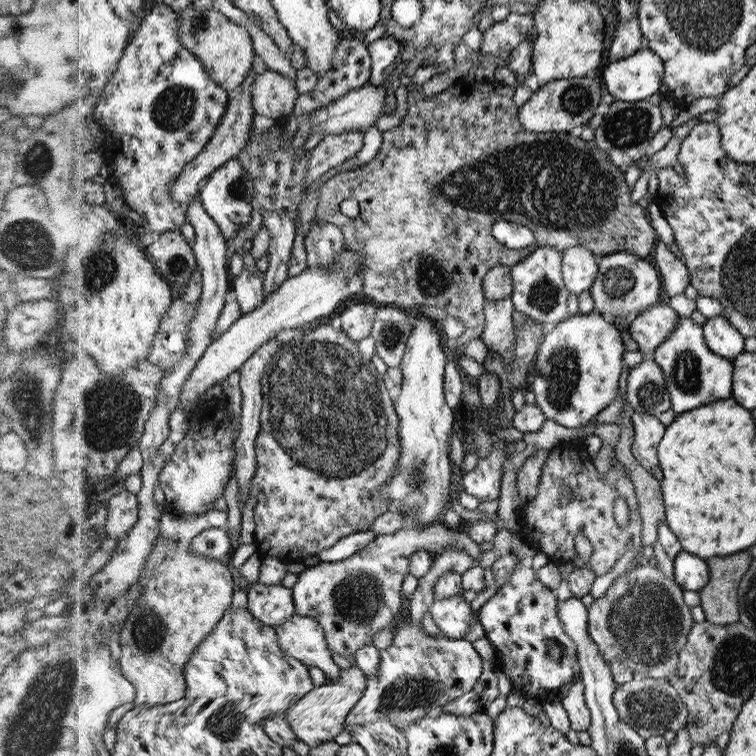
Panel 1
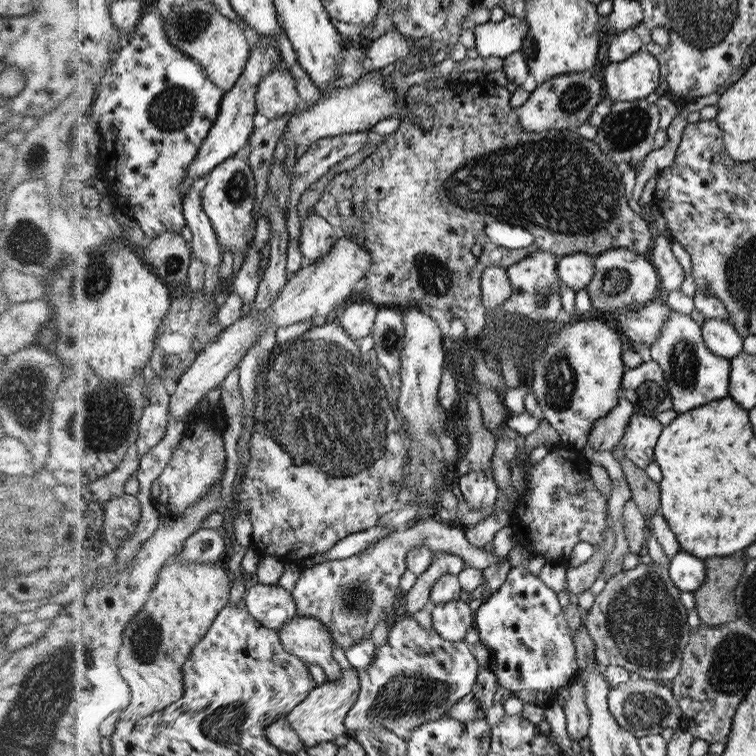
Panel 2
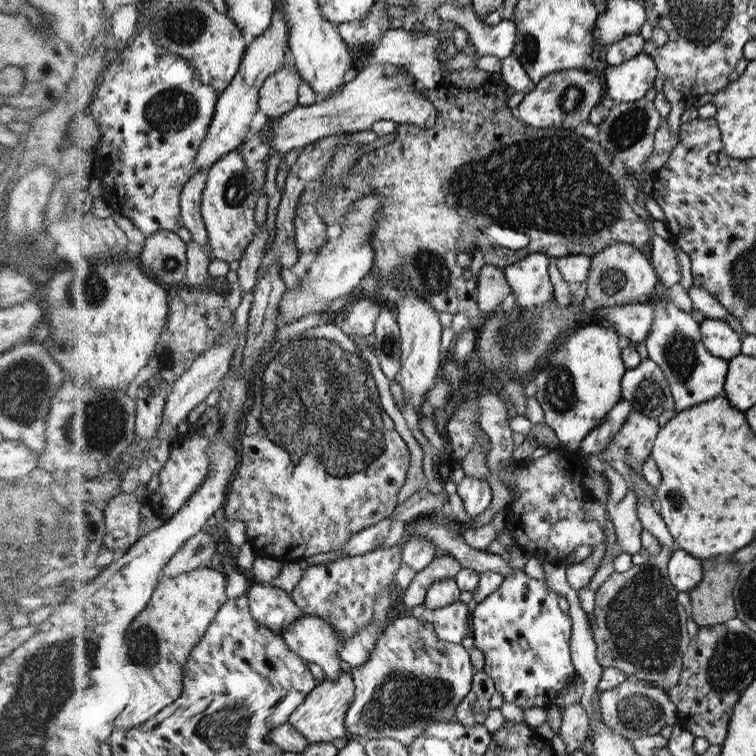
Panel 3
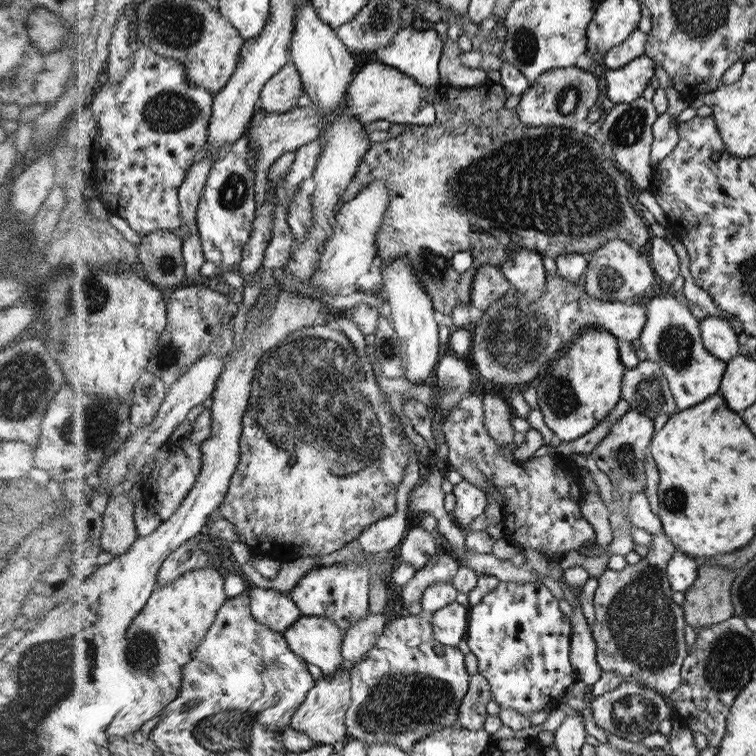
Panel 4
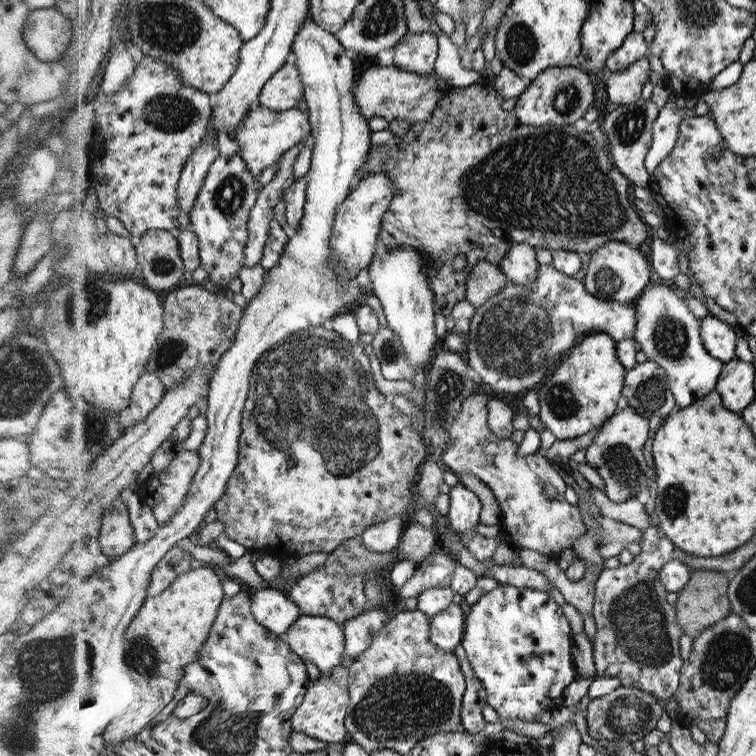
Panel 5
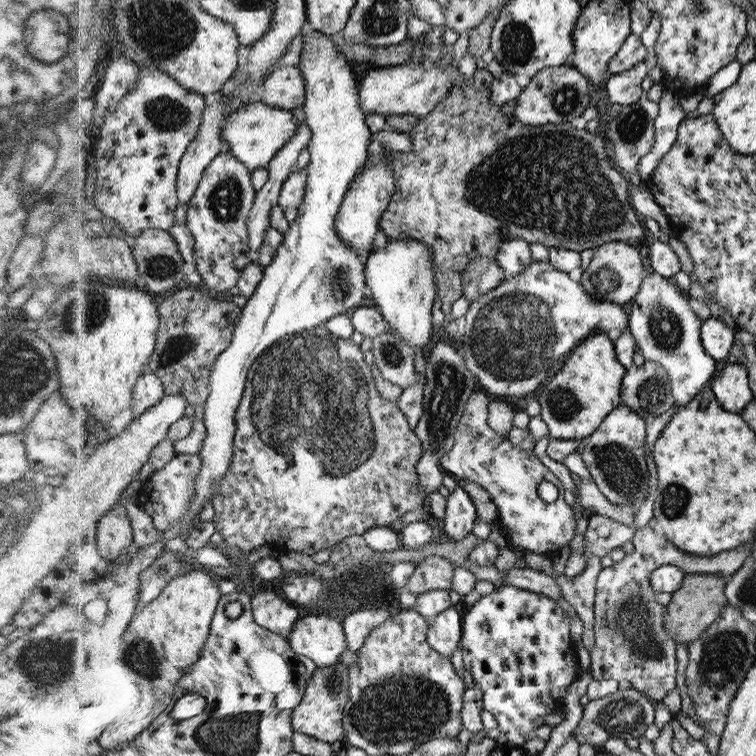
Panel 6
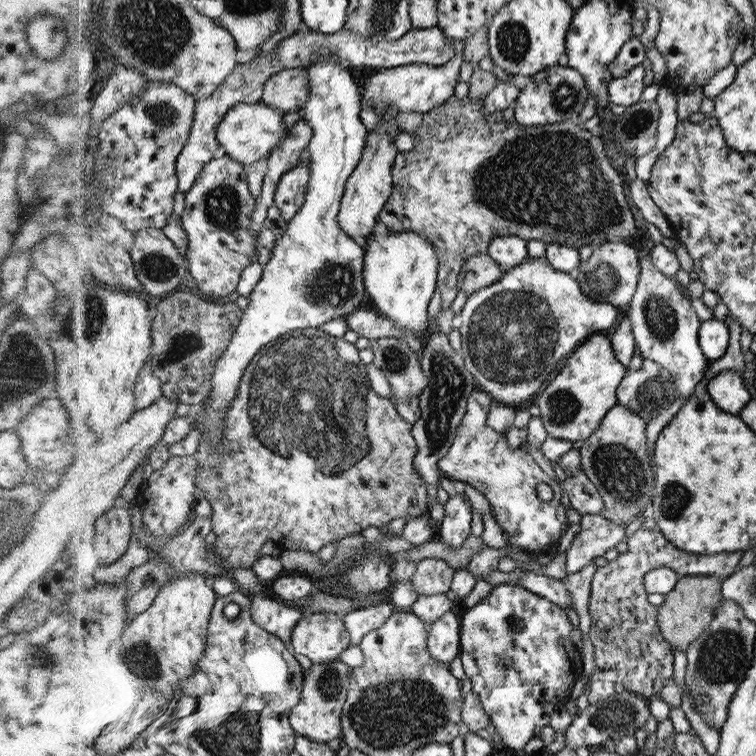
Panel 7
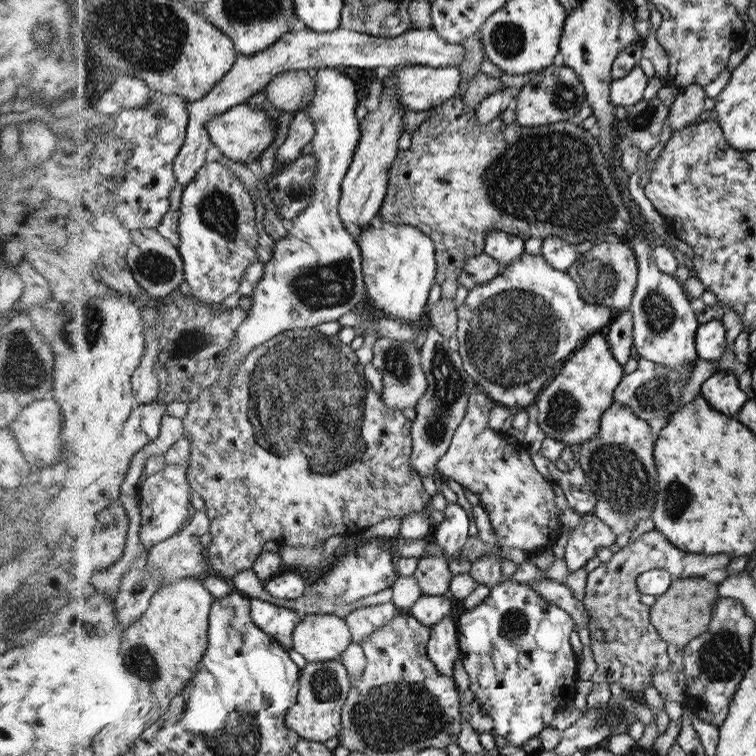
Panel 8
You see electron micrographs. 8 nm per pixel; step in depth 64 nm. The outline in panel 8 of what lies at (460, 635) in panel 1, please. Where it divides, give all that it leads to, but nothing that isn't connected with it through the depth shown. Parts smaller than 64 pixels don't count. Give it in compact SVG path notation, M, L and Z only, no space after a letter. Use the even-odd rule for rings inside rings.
M446 616L440 623L430 628L430 642L426 646L430 661L436 666L440 675L453 676L454 663L459 660L457 624L453 617Z

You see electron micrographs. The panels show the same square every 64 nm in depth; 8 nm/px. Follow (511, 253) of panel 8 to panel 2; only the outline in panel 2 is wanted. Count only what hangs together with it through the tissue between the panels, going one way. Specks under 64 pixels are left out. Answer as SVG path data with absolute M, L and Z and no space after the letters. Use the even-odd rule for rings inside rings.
M548 251L534 252L521 262L508 267L507 273L512 285L511 298L515 302L516 313L544 323L560 318L562 304L556 284L556 255Z

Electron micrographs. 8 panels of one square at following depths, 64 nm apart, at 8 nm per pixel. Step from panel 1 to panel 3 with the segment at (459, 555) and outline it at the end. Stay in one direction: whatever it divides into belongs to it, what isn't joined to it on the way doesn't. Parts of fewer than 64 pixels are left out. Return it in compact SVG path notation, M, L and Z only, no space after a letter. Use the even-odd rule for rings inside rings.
M439 553L430 564L415 573L408 588L402 590L402 601L408 609L425 604L428 587L444 578L454 578L461 569L461 564L448 554Z

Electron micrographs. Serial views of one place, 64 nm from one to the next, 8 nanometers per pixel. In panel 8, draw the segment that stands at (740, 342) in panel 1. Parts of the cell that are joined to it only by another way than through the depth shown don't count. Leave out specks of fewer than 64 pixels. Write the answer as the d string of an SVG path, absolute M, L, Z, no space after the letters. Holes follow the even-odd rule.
M719 319L700 324L696 336L697 355L704 360L717 362L728 349L725 326Z

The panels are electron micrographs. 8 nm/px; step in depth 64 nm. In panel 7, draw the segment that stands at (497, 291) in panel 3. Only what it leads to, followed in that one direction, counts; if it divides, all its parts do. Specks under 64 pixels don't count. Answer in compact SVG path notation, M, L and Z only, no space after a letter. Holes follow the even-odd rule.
M476 255L463 265L460 288L470 296L494 284L502 275L500 267L489 255Z

